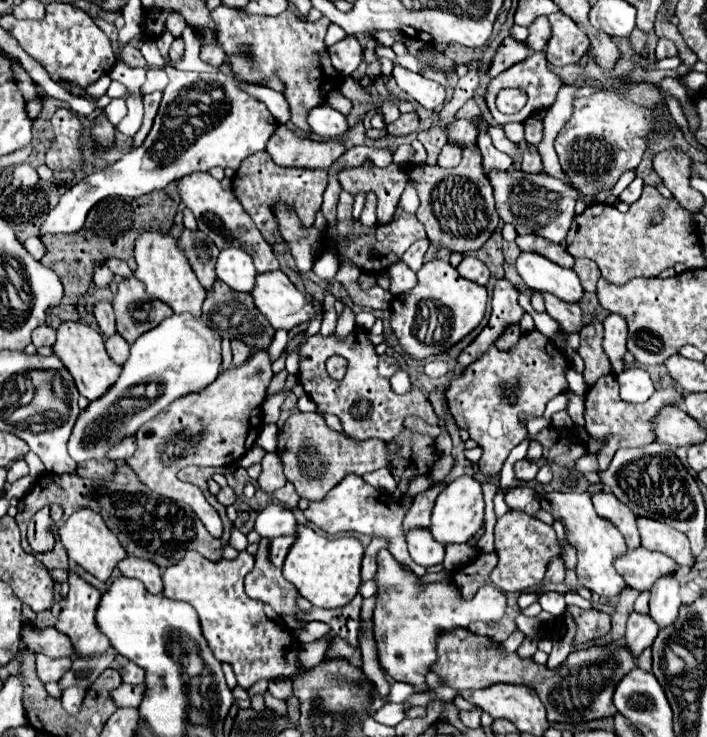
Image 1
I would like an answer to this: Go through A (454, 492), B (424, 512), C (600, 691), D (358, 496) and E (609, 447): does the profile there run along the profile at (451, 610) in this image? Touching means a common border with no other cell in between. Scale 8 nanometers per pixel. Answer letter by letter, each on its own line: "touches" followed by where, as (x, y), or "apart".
A: apart
B: apart
C: touches (438, 638)
D: touches (402, 564)
E: apart

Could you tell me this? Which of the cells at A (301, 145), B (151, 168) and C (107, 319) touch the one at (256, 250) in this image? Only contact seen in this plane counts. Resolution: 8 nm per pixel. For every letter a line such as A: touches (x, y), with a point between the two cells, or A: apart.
A: apart
B: touches (191, 173)
C: apart

